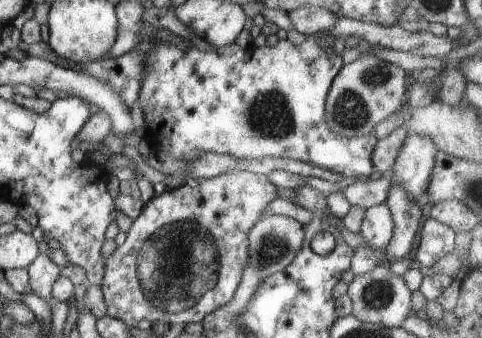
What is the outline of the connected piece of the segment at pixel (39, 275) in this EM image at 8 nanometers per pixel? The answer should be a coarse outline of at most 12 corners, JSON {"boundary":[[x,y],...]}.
{"boundary":[[40,253],[27,267],[31,291],[52,301],[60,267]]}

